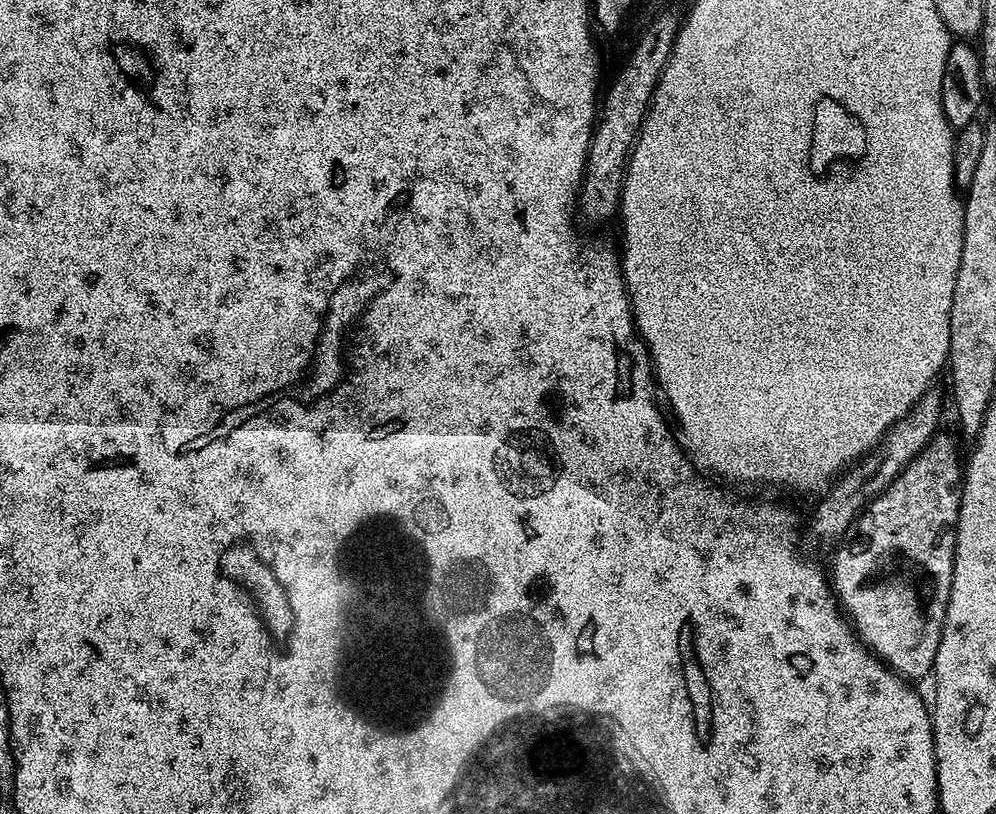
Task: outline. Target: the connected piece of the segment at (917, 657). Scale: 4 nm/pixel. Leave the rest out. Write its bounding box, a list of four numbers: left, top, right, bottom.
[830,436,962,682]

